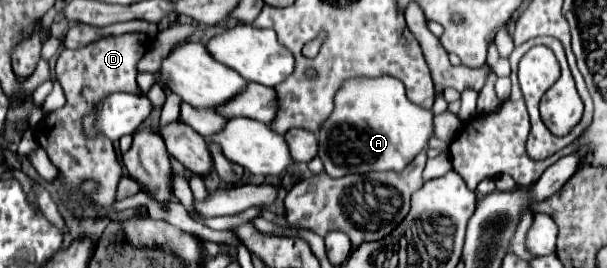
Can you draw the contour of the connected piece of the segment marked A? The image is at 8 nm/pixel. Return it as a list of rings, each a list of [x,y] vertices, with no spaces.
[[[394,77],[346,79],[338,93],[334,95],[334,109],[330,117],[318,129],[318,157],[324,163],[324,171],[330,177],[344,177],[350,173],[370,173],[370,171],[402,171],[428,143],[434,135],[432,111],[422,109],[406,97],[402,81]]]

